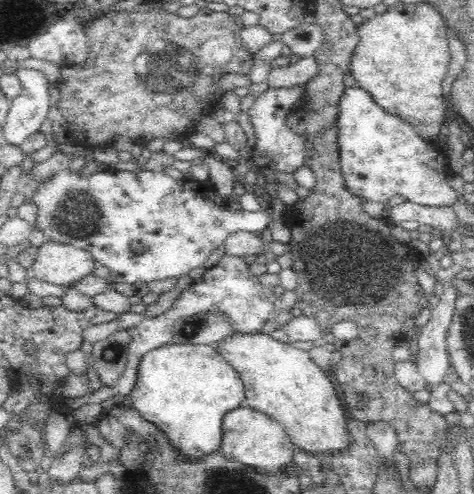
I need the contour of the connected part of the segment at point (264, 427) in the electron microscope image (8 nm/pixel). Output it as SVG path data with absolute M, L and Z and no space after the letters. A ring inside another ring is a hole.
M244 405L228 412L222 420L222 428L219 451L228 460L252 467L264 476L280 476L284 468L293 462L295 447L285 435L281 424L249 406Z

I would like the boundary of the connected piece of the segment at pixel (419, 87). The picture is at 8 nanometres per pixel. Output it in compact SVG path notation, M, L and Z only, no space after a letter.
M428 1L413 4L398 3L398 6L389 6L383 14L376 14L373 18L363 20L362 24L358 25L358 34L359 43L349 64L355 84L372 93L376 104L384 108L388 114L408 123L422 140L433 142L434 136L445 132L442 80L450 64L448 42L446 42L446 18L440 14L436 5Z

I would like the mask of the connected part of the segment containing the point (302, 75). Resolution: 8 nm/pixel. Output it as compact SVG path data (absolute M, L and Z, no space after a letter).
M315 55L303 56L294 64L275 66L268 74L266 83L274 88L306 85L316 74L318 74L318 63Z

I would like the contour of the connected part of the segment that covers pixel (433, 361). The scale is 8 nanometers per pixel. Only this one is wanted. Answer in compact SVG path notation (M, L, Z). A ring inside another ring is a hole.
M443 282L444 293L440 302L433 308L430 320L422 326L418 338L418 354L412 357L418 372L428 388L435 388L444 382L451 364L446 353L446 331L452 320L457 294L450 282Z

